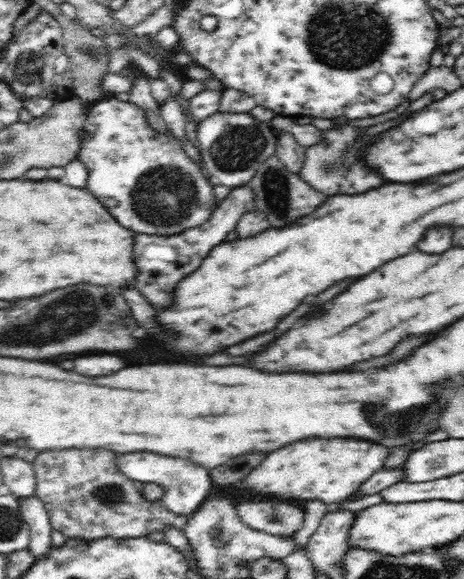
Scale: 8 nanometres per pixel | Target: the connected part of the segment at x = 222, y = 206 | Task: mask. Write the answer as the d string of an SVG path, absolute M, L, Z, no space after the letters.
M250 185L233 188L225 199L220 200L212 218L208 218L202 226L189 228L177 236L142 236L134 234L134 248L132 248L132 262L138 270L136 274L136 288L154 304L164 306L172 300L172 288L180 282L188 272L194 272L202 258L217 244L224 241L228 233L234 230L244 213L250 212L256 206L256 195Z

